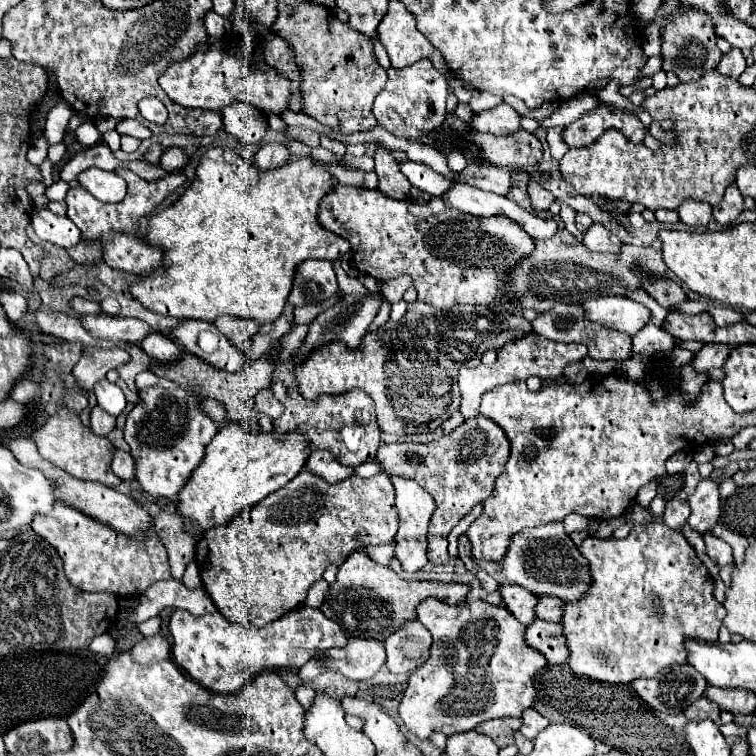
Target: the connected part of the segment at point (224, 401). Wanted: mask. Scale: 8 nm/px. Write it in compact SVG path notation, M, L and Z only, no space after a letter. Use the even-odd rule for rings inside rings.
M183 353L181 363L171 363L165 369L153 365L153 371L157 375L167 377L169 381L177 383L185 391L191 391L193 395L197 395L201 399L215 399L215 401L219 401L225 407L225 411L227 411L227 421L239 423L247 433L253 433L253 435L259 433L259 423L257 423L255 413L251 411L251 405L253 405L253 397L257 395L257 391L261 391L265 387L271 387L273 363L269 363L269 359L261 357L259 361L253 361L251 365L243 367L237 373L225 373L221 369L209 367L207 363L201 363L201 359L193 359L193 355L189 355L189 353Z

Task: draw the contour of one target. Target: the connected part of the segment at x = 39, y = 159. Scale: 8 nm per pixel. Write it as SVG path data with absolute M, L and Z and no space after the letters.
M39 137L37 141L35 141L35 145L31 145L31 149L29 149L29 153L27 153L27 161L31 163L31 165L35 165L35 167L39 167L43 161L45 161L45 157L47 157L47 141L45 141L45 137Z

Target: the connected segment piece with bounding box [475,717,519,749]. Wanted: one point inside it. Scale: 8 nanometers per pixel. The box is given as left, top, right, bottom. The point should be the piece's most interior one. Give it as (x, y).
(501, 731)

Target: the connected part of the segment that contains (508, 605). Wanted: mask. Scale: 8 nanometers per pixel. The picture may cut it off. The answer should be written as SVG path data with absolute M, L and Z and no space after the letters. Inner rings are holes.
M499 585L497 589L503 597L503 605L505 609L519 621L519 623L529 623L529 619L533 619L533 605L537 603L535 595L527 589L523 589L521 585Z

